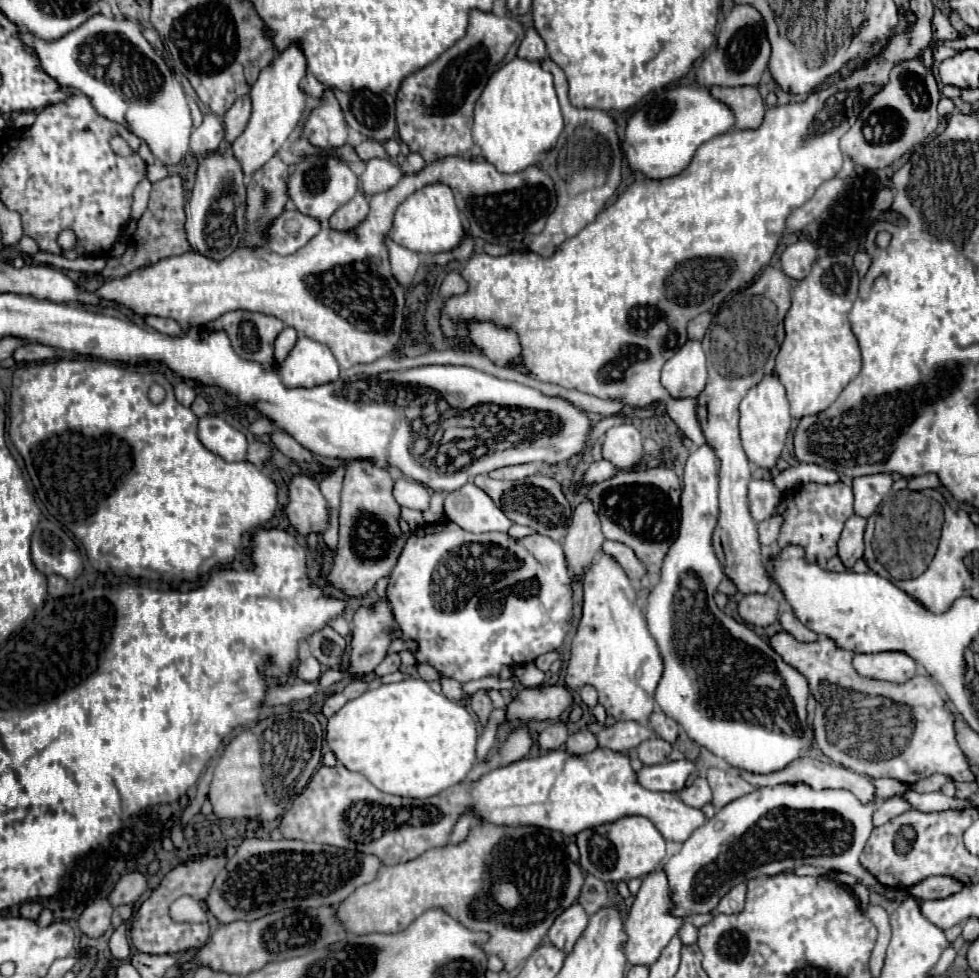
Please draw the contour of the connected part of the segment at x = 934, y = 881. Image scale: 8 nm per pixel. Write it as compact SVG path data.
M929 877L909 889L909 893L919 901L931 901L931 899L945 899L955 893L959 893L963 885L957 879L951 877Z

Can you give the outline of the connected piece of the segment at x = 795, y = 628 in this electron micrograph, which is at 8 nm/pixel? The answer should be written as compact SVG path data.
M787 609L781 617L779 617L779 623L781 623L781 627L787 631L787 633L791 633L795 639L799 639L799 641L805 641L805 643L811 643L811 641L815 641L815 639L819 639L819 635L815 633L815 631L811 631L811 629L807 629L795 615L793 615L793 611L791 609Z

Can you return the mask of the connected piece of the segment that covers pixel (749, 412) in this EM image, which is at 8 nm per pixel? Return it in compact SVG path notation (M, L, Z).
M767 375L759 385L751 387L743 397L743 401L739 403L741 443L749 461L761 469L773 469L781 457L789 429L791 429L791 415L785 389L775 375Z

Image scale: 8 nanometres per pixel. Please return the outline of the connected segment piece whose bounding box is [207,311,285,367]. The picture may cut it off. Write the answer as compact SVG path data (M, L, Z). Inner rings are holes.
M231 311L207 323L207 327L213 331L225 331L231 339L231 347L241 359L255 361L263 367L273 367L273 341L285 325L277 317L249 311Z

